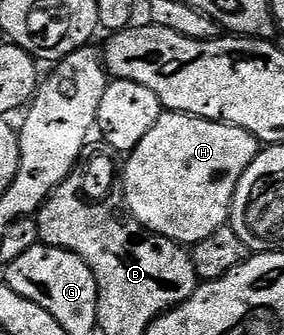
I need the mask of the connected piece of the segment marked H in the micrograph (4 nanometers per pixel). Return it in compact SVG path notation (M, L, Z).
M162 113L161 119L155 124L155 128L151 128L151 132L147 132L147 136L143 136L143 140L139 140L139 144L124 159L124 162L126 161L125 166L123 162L123 193L125 195L125 206L127 210L130 210L128 213L131 215L132 221L139 223L153 234L162 234L164 238L172 238L173 241L182 244L207 240L207 236L211 236L211 232L215 232L219 227L230 221L229 210L233 207L235 188L239 184L243 172L247 172L247 168L255 160L258 152L259 143L257 138L243 128L228 126L226 122L212 122L206 118L194 118L191 114Z

